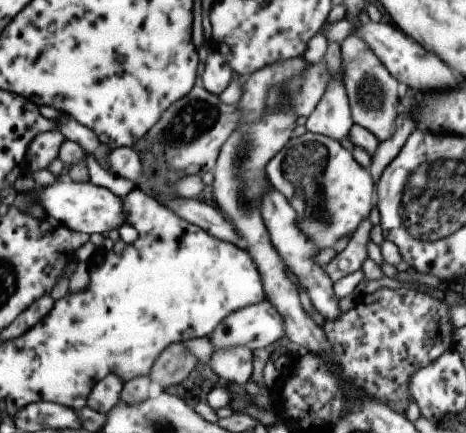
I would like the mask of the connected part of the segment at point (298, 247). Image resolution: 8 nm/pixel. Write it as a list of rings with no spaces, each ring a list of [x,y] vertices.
[[[270,189],[268,193],[262,195],[262,205],[260,205],[262,221],[268,231],[270,243],[273,245],[276,253],[280,256],[284,265],[290,269],[290,273],[298,279],[300,287],[306,291],[310,298],[310,303],[320,313],[324,319],[334,319],[341,313],[338,309],[338,300],[334,297],[332,284],[328,279],[324,267],[319,266],[314,261],[314,256],[318,249],[304,237],[295,223],[295,211],[288,205],[286,198],[278,193],[277,189]]]

